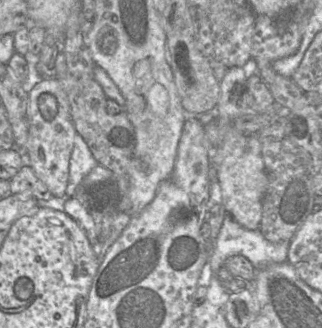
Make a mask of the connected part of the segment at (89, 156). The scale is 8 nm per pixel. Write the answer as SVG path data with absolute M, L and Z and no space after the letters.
M77 133L69 166L68 197L74 197L77 187L98 164L85 140Z

